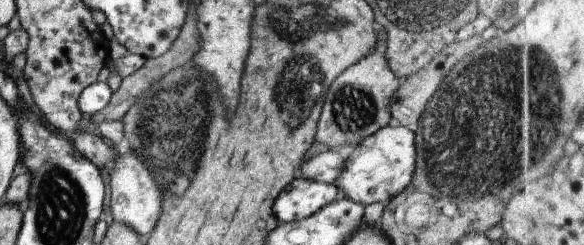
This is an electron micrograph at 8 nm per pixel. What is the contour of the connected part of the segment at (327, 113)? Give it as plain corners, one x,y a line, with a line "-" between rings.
383,47
372,49
366,57
350,65
332,82
318,122
318,142
326,146
356,146
366,137
388,125
391,117
391,98
401,85
402,79
392,72
385,54
386,50

